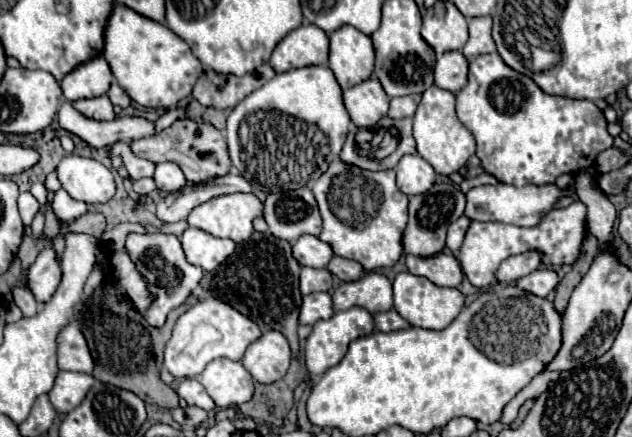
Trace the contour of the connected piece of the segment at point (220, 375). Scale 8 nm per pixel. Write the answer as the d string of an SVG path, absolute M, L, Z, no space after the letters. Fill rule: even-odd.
M228 358L212 360L196 378L218 408L240 406L248 402L254 392L254 378L250 376L250 372L242 366L242 362Z

